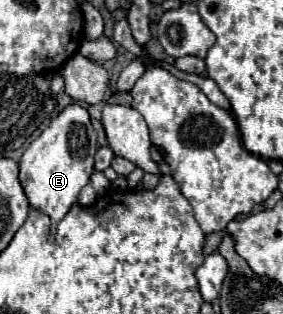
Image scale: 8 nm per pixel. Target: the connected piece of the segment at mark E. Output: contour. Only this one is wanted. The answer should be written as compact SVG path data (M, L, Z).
M76 102L66 106L58 116L54 116L48 128L22 154L20 182L30 200L30 206L50 216L50 240L56 234L58 222L68 214L72 204L78 200L80 190L88 184L90 174L94 172L94 154L96 130L90 124L88 110Z

